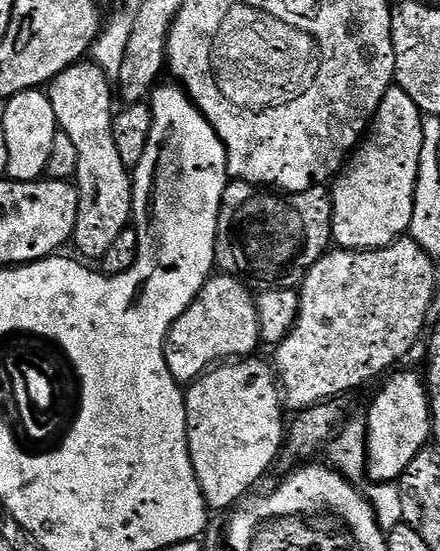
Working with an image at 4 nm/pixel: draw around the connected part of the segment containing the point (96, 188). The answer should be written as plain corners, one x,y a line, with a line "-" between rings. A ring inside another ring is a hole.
82,61
80,63
75,63
73,66
67,68
63,73
59,73
59,77
55,77
53,82
48,84
47,94
49,100
51,101
51,109
55,109
55,117
57,118
57,125
60,131
67,133
67,137
71,137
71,142
75,144
75,150
79,152
79,169
77,170
77,177
75,180
75,186
77,192
79,193
79,213
77,214
77,224
73,230
73,237
71,240
72,246
77,246
76,254
80,256
82,260
90,261
100,261
104,255
109,252
111,244
116,241
119,237
119,233
123,233
123,229
130,226
131,220
133,218
133,176
131,174
130,168
123,165
123,160
119,157
119,149
115,145
115,137
113,136
113,116
115,114
115,106
113,107
113,95
115,99
115,91
109,88
110,76
107,72
102,69
96,62
89,63
90,61

